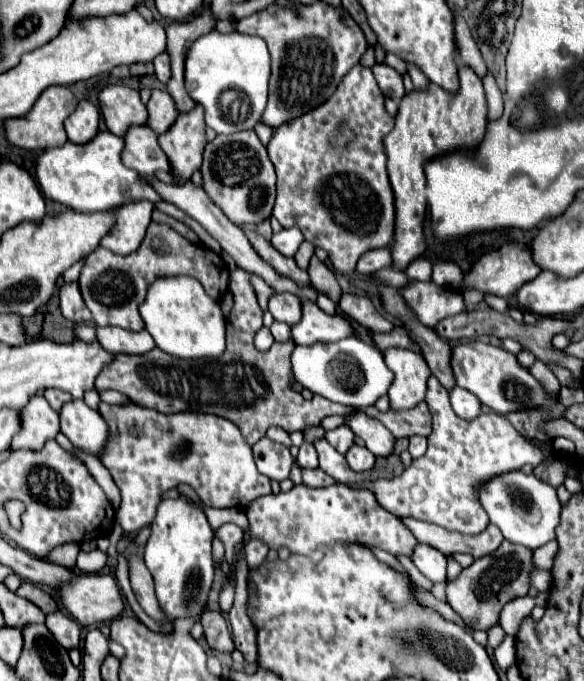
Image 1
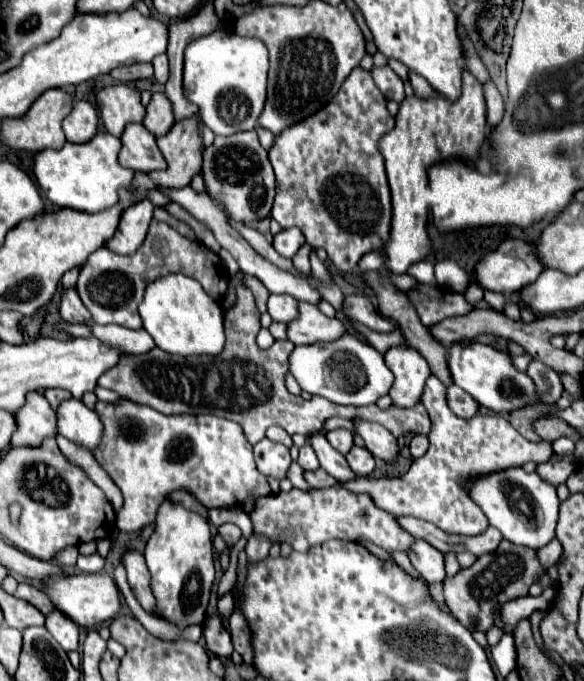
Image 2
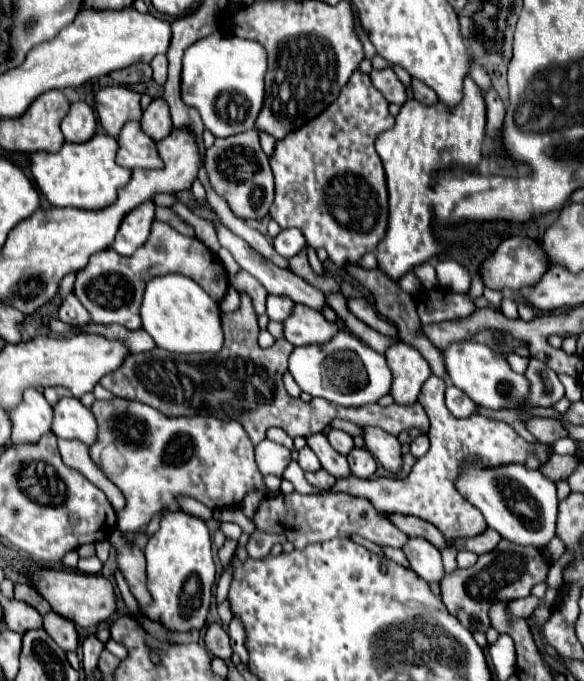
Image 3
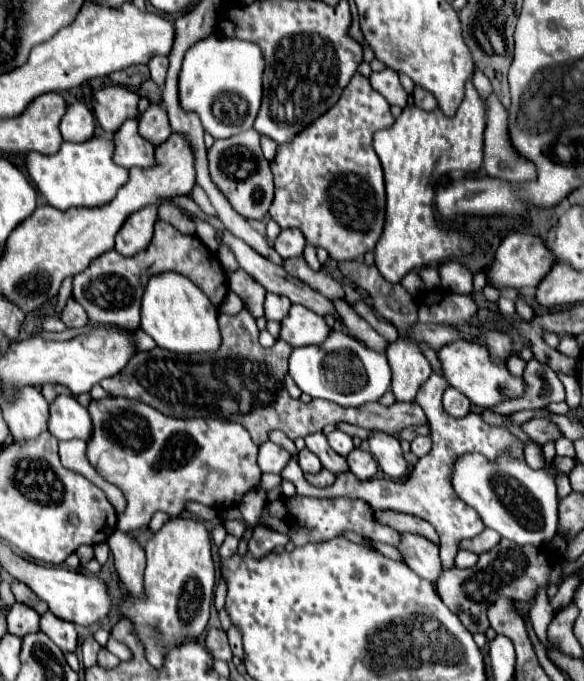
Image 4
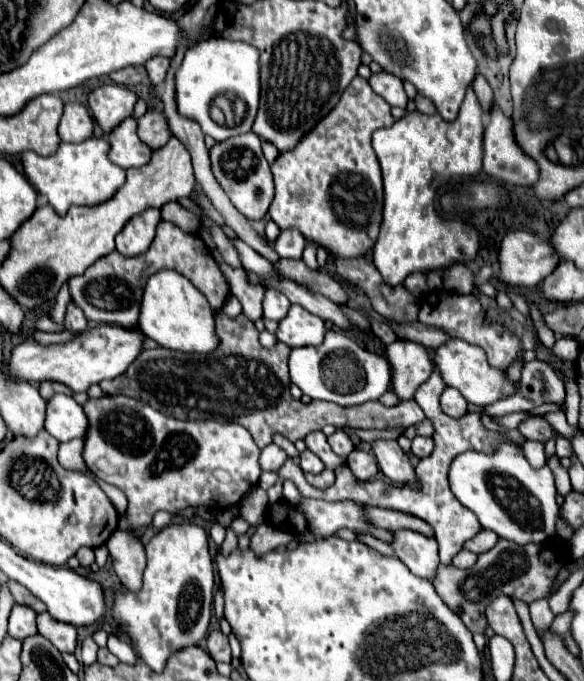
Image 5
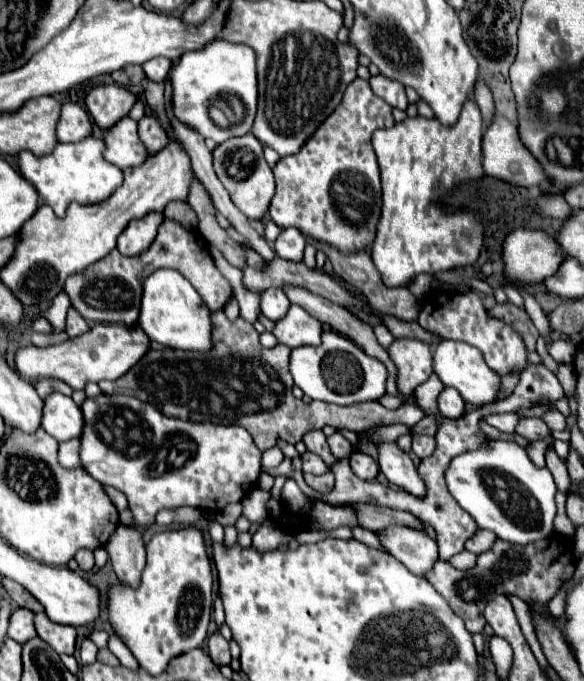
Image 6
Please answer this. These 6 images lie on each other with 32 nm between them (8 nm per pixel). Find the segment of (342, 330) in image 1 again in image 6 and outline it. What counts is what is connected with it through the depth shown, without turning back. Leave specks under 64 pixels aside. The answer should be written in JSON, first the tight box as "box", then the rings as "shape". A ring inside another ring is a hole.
{"box":[274,304,322,348],"shape":[[[292,304],[288,314],[276,322],[274,336],[280,344],[286,344],[290,348],[298,346],[310,346],[320,344],[322,340],[322,322],[316,320],[312,314],[308,314],[304,308]]]}

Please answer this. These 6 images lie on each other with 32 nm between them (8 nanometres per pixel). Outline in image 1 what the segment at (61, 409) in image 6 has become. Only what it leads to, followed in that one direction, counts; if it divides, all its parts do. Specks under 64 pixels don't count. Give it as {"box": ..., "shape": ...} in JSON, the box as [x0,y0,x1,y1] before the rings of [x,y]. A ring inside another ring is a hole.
{"box":[60,400,110,456],"shape":[[[84,400],[64,404],[60,412],[60,430],[80,452],[100,456],[110,440],[110,428],[102,414],[90,408]]]}

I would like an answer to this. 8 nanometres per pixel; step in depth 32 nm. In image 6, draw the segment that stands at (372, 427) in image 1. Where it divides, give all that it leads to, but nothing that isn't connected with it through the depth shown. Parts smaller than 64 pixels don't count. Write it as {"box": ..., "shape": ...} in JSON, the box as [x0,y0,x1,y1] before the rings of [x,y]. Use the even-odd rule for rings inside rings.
{"box":[376,442,424,496],"shape":[[[378,442],[376,450],[378,450],[378,464],[382,474],[394,486],[408,490],[416,496],[424,494],[424,482],[420,482],[416,466],[412,464],[410,456],[398,448],[396,442]]]}

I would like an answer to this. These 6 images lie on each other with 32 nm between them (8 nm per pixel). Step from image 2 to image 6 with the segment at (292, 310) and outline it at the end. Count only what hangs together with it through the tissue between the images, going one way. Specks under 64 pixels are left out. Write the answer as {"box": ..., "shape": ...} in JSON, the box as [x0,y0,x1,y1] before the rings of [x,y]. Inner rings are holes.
{"box":[262,288,290,320],"shape":[[[268,288],[262,296],[262,314],[270,320],[280,320],[286,316],[290,308],[290,300],[286,298],[286,294],[280,288]]]}

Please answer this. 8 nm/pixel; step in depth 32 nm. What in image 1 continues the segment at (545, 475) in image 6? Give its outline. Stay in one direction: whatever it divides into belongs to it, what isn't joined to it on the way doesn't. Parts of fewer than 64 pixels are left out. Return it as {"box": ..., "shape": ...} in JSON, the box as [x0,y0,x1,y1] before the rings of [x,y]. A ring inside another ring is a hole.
{"box":[480,472,562,550],"shape":[[[510,472],[490,480],[480,492],[480,502],[490,516],[490,522],[496,524],[504,538],[512,544],[522,544],[530,550],[536,550],[552,540],[556,540],[556,526],[560,524],[562,504],[556,496],[556,488],[534,478],[532,474]]]}

